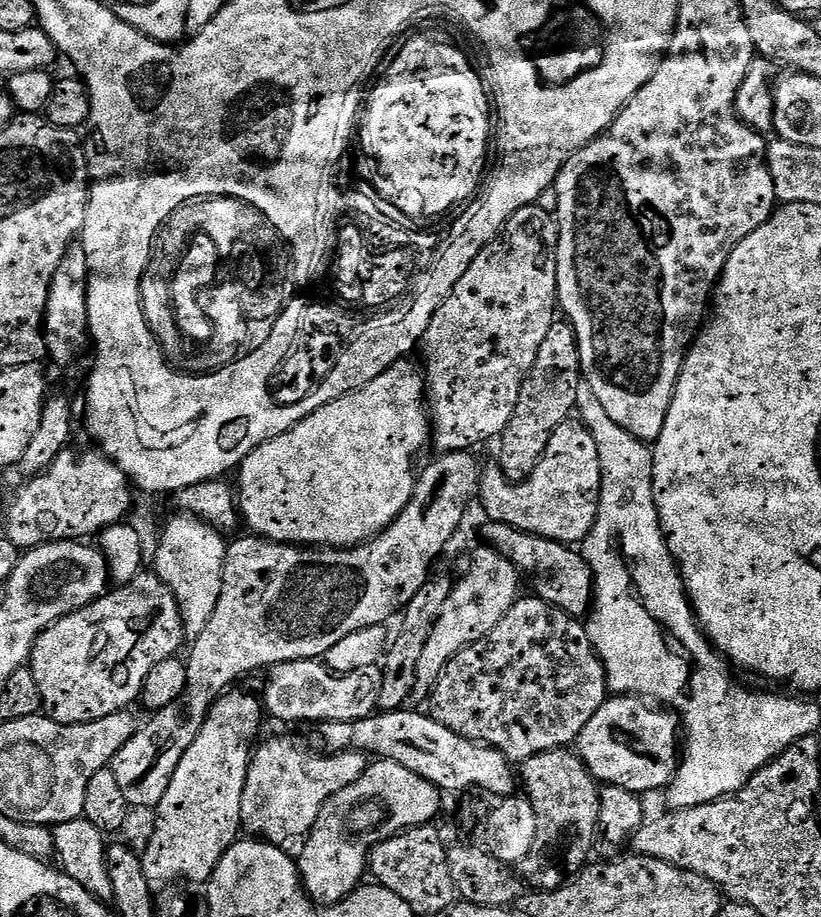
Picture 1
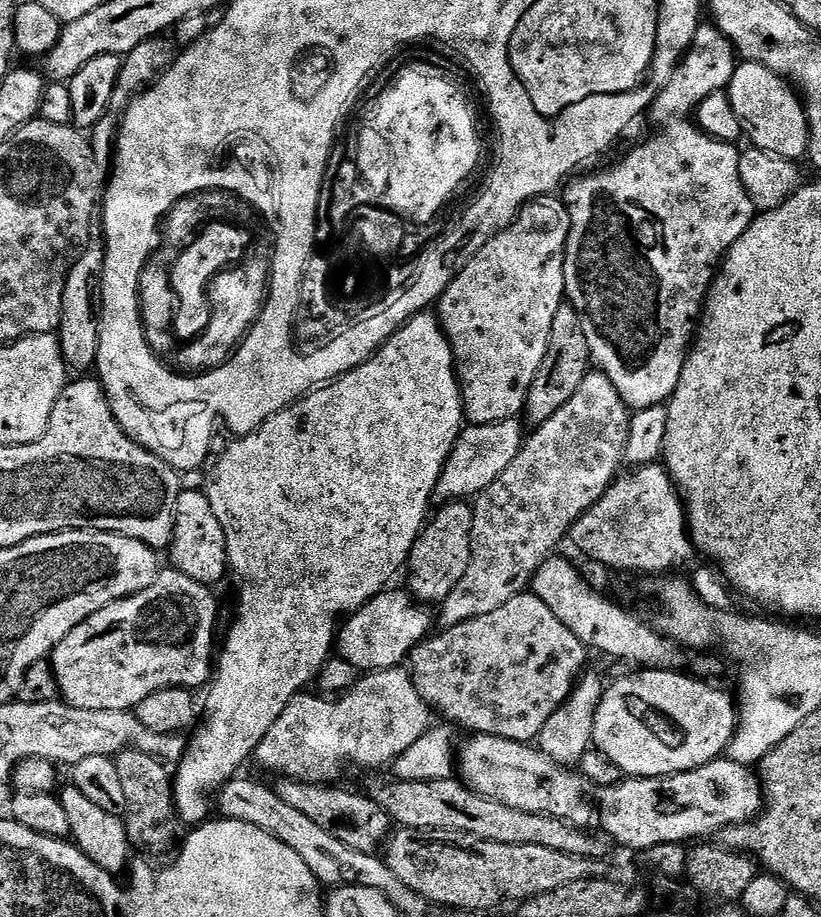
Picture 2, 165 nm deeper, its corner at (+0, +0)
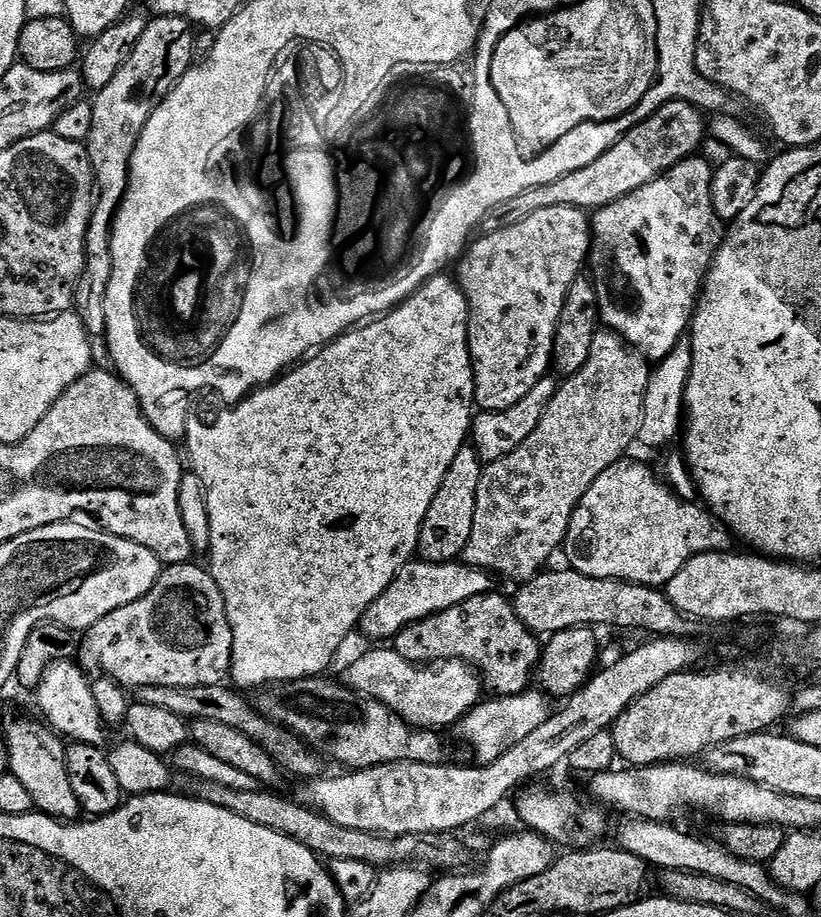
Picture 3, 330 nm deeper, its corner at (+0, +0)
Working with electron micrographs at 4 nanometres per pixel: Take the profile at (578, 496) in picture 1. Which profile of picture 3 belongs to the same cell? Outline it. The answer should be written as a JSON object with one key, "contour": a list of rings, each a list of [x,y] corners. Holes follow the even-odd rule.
{"contour":[[[625,458],[616,464],[616,478],[603,475],[598,481],[600,498],[585,499],[584,523],[580,526],[580,560],[578,570],[590,578],[614,578],[635,584],[645,584],[651,588],[663,589],[698,554],[726,552],[733,547],[734,536],[718,517],[699,503],[691,504],[691,499],[678,495],[663,479],[660,480],[644,464]]]}

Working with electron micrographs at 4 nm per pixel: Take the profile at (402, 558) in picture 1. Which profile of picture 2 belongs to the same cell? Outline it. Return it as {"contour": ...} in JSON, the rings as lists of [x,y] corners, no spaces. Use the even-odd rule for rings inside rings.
{"contour":[[[519,419],[465,427],[438,478],[435,499],[440,502],[464,502],[479,496],[486,486],[490,486],[490,482],[494,482],[494,478],[498,478],[498,474],[502,474],[502,470],[506,470],[506,466],[510,466],[510,462],[514,462],[526,439],[523,427],[525,425]]]}

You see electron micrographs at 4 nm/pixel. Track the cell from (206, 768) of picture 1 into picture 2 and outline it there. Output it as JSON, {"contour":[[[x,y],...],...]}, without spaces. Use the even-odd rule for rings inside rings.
{"contour":[[[429,310],[419,312],[414,319],[402,325],[370,359],[362,362],[362,366],[301,396],[295,404],[289,404],[281,412],[275,412],[258,430],[254,430],[248,436],[233,439],[233,444],[217,458],[216,465],[208,476],[206,495],[218,522],[222,522],[222,534],[226,534],[226,554],[231,575],[240,579],[240,605],[236,608],[236,622],[228,632],[224,653],[221,656],[219,653],[218,663],[207,689],[208,701],[204,706],[202,704],[204,725],[200,724],[191,733],[187,755],[183,756],[174,768],[172,790],[176,813],[188,826],[199,826],[209,819],[208,808],[210,812],[210,797],[213,793],[226,781],[233,779],[239,773],[236,771],[247,760],[251,761],[255,757],[257,746],[262,742],[262,738],[266,738],[266,730],[270,730],[270,726],[278,722],[282,710],[286,710],[291,700],[298,693],[305,691],[311,680],[313,683],[319,677],[321,668],[333,655],[342,621],[363,604],[371,602],[378,593],[385,591],[391,585],[388,583],[399,572],[401,575],[402,569],[408,563],[410,550],[429,519],[428,503],[433,503],[438,478],[465,424],[460,379],[456,376],[452,347],[446,338],[444,327],[440,324],[439,315]]]}

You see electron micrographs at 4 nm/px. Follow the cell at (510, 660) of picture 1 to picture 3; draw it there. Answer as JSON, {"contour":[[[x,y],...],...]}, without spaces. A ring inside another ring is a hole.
{"contour":[[[493,590],[491,592],[487,592],[484,596],[470,598],[470,602],[462,602],[458,606],[450,606],[450,610],[442,610],[438,614],[434,614],[422,622],[414,622],[410,626],[406,626],[399,632],[399,634],[396,635],[396,637],[394,637],[395,652],[402,654],[402,658],[406,658],[411,664],[419,664],[421,666],[431,666],[441,660],[460,660],[463,664],[470,664],[476,669],[482,681],[483,687],[487,689],[487,691],[489,688],[489,693],[491,693],[492,696],[517,696],[518,694],[529,691],[531,684],[528,683],[530,683],[531,680],[534,680],[540,666],[542,644],[536,633],[527,628],[527,626],[522,622],[522,618],[518,618],[515,603],[513,603],[509,597],[507,600],[506,597],[499,596],[498,592],[499,591]]]}

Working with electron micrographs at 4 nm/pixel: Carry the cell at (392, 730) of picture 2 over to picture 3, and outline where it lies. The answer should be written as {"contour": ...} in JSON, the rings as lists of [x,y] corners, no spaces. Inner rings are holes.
{"contour":[[[376,646],[373,652],[364,652],[348,668],[348,673],[342,676],[343,683],[362,696],[369,696],[386,705],[394,714],[401,716],[407,724],[421,730],[445,730],[459,725],[460,719],[477,704],[481,703],[482,681],[475,668],[470,664],[463,664],[460,660],[441,660],[431,666],[411,664],[402,654],[398,654],[391,647]]]}

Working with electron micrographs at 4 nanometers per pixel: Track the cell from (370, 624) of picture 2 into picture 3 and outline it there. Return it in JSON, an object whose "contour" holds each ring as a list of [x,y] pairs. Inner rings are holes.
{"contour":[[[416,558],[402,569],[396,581],[366,610],[360,620],[359,627],[372,642],[391,641],[406,626],[414,622],[422,622],[442,610],[450,610],[450,606],[458,606],[462,602],[470,602],[470,598],[478,598],[493,591],[494,580],[489,573],[463,562],[451,560],[445,564],[435,564]]]}

